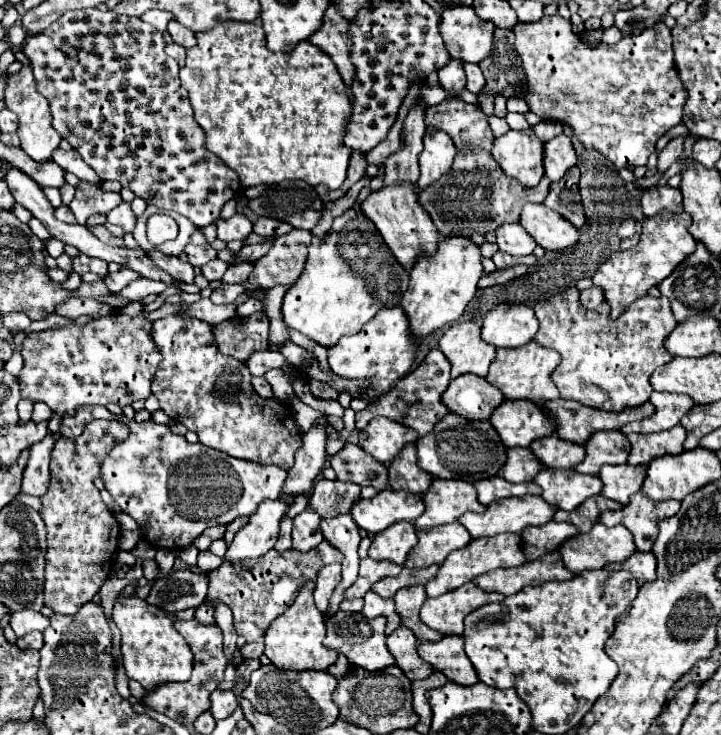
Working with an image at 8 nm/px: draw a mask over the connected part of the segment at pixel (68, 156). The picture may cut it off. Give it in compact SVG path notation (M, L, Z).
M57 149L53 153L53 161L57 165L61 165L65 171L77 175L81 181L87 181L87 183L101 183L101 179L97 179L97 173L77 155L77 151L63 151L63 149Z

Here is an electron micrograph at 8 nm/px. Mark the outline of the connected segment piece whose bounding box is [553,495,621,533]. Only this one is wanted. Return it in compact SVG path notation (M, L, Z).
M601 495L591 497L589 501L585 501L581 507L577 507L577 511L557 511L557 515L553 515L553 521L567 521L573 523L581 533L589 533L591 527L597 523L599 515L607 509L621 509L619 503L609 501Z

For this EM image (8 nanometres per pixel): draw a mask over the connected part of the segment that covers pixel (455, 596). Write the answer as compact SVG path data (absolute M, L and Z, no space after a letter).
M465 583L459 589L453 589L435 599L425 599L421 607L421 621L443 635L461 635L463 619L493 599L495 597L491 597L487 591L481 591L473 583Z

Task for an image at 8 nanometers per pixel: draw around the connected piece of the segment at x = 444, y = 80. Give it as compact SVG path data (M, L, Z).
M451 59L445 67L439 69L439 85L445 91L463 91L465 89L465 71L459 59Z

